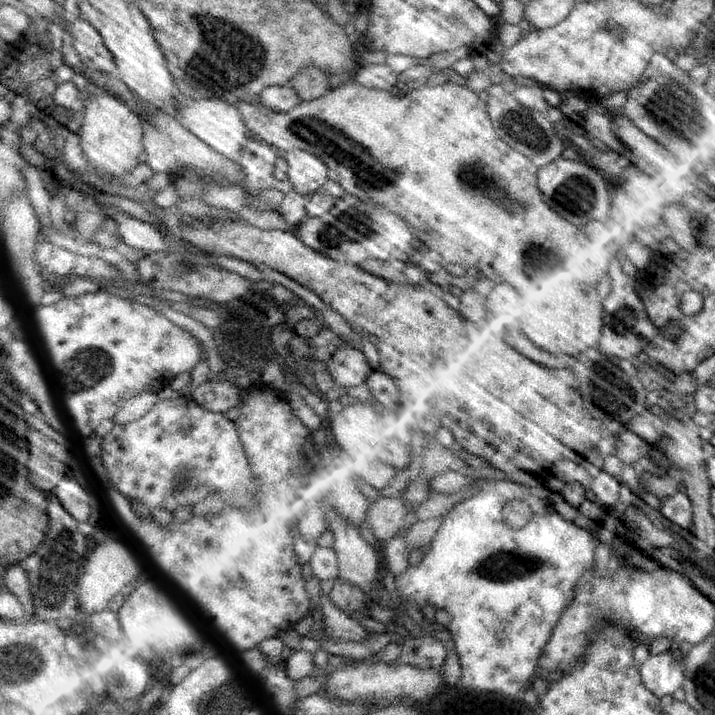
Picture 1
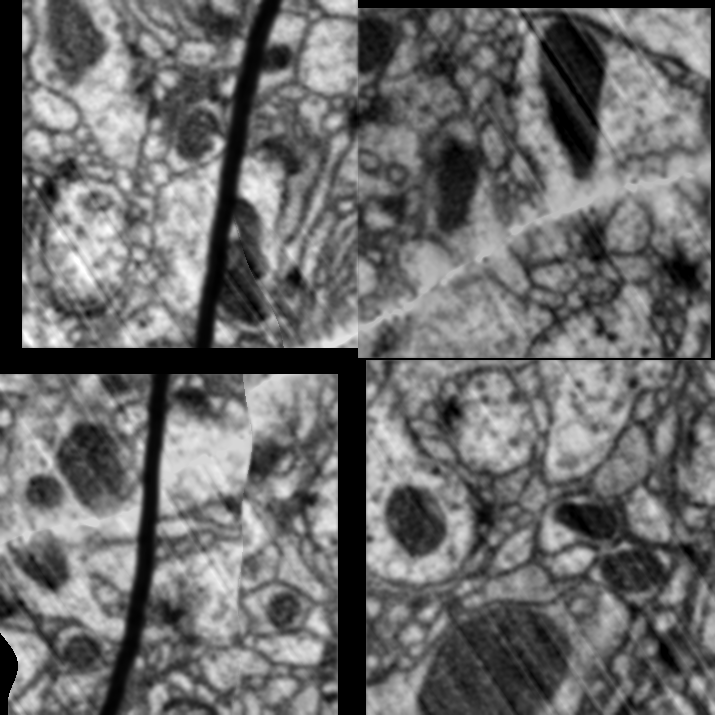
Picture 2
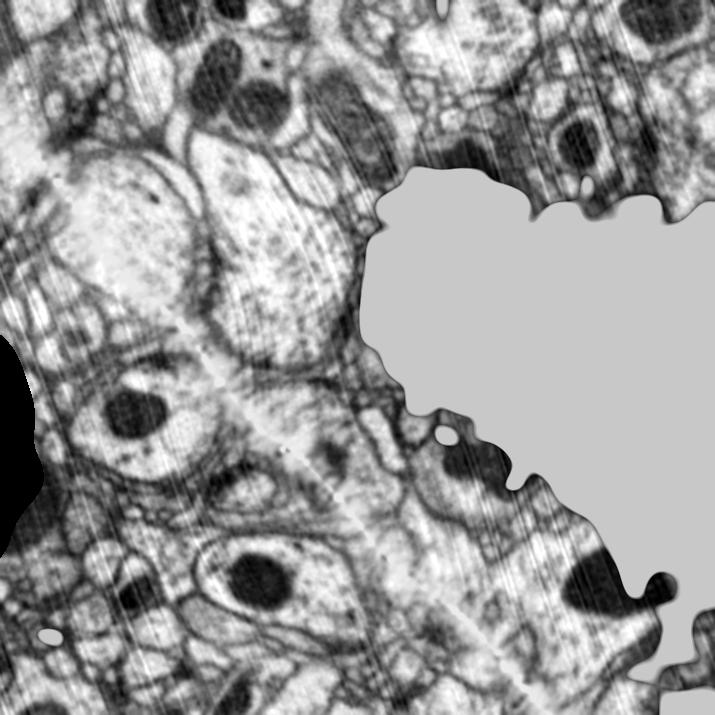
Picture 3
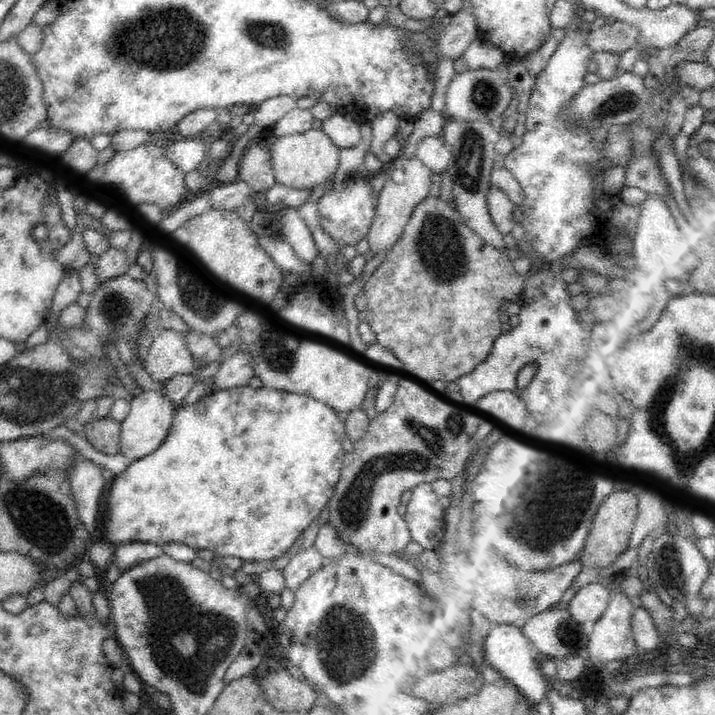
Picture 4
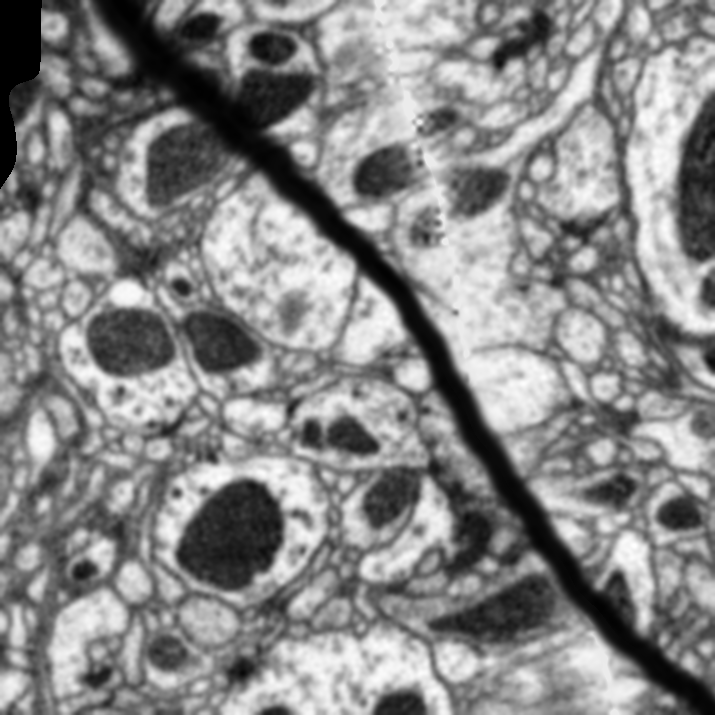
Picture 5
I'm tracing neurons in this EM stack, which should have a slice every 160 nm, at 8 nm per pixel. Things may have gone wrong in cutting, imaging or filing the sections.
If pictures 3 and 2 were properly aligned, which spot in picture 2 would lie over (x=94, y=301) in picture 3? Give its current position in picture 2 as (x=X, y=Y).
(x=267, y=593)

